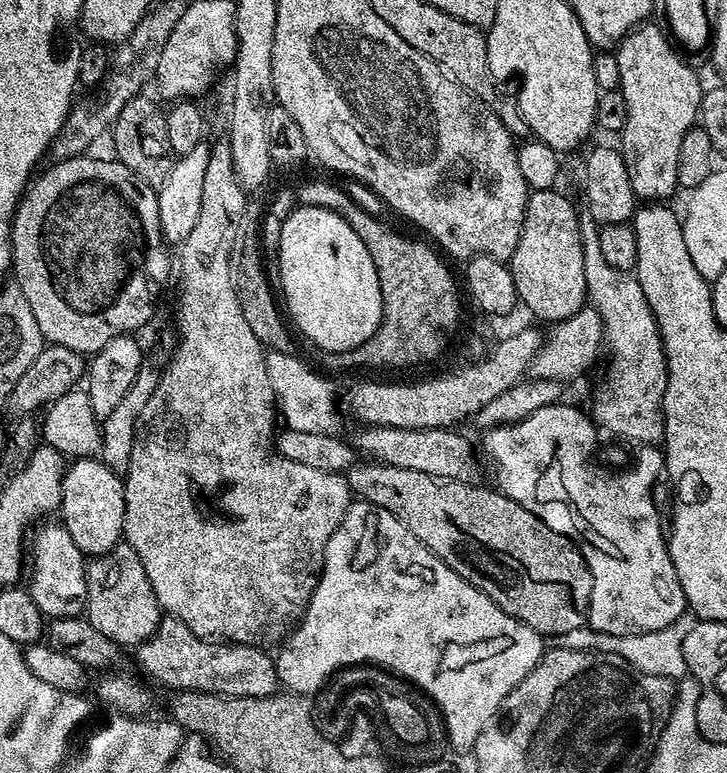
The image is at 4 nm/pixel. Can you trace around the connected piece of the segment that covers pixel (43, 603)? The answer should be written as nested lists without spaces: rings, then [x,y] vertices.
[[[55,523],[48,524],[45,528],[37,527],[36,537],[34,537],[35,532],[31,537],[32,581],[27,581],[26,587],[44,617],[61,620],[80,616],[87,609],[88,569],[86,557],[80,553],[78,546],[74,546],[74,538],[70,538],[63,523]]]

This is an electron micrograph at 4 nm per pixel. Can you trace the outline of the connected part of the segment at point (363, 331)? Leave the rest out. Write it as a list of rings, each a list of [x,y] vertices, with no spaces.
[[[301,204],[293,208],[288,217],[278,224],[279,256],[279,291],[282,293],[287,315],[295,331],[299,335],[301,332],[310,343],[317,344],[321,353],[349,352],[362,346],[366,338],[376,333],[384,317],[382,272],[370,250],[366,250],[366,242],[362,242],[362,238],[354,234],[354,226],[350,226],[346,218],[342,218],[334,210],[318,205]]]

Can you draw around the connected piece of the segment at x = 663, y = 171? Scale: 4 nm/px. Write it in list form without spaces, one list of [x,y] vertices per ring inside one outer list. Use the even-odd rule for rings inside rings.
[[[645,22],[633,28],[614,48],[620,74],[618,90],[626,98],[626,126],[618,133],[618,147],[630,174],[630,186],[636,197],[644,202],[664,202],[672,191],[677,191],[678,149],[682,147],[682,138],[686,138],[688,131],[697,123],[700,100],[705,94],[695,70],[683,60],[684,56],[678,51],[677,45],[661,28],[655,28],[652,22]]]

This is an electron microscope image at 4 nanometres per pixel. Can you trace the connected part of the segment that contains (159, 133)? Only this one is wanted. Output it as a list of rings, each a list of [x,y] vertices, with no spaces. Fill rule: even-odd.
[[[141,94],[126,102],[126,106],[122,106],[116,123],[110,129],[112,144],[116,147],[115,159],[119,160],[122,166],[134,170],[138,178],[153,186],[164,181],[174,163],[165,113],[165,109],[160,109],[148,94]]]

